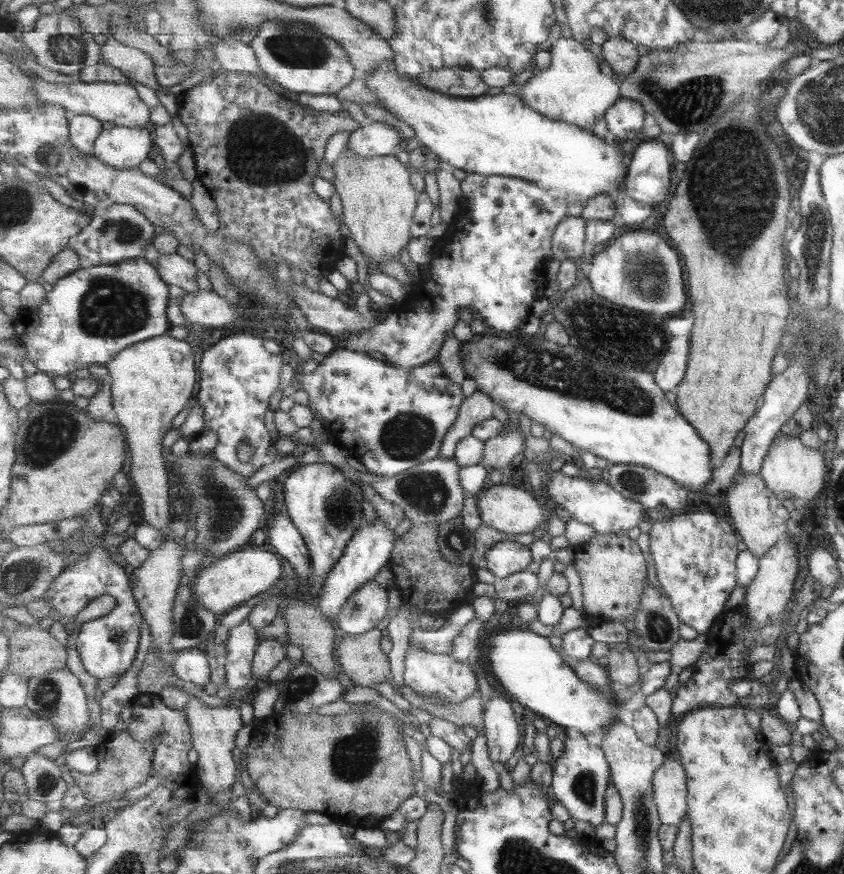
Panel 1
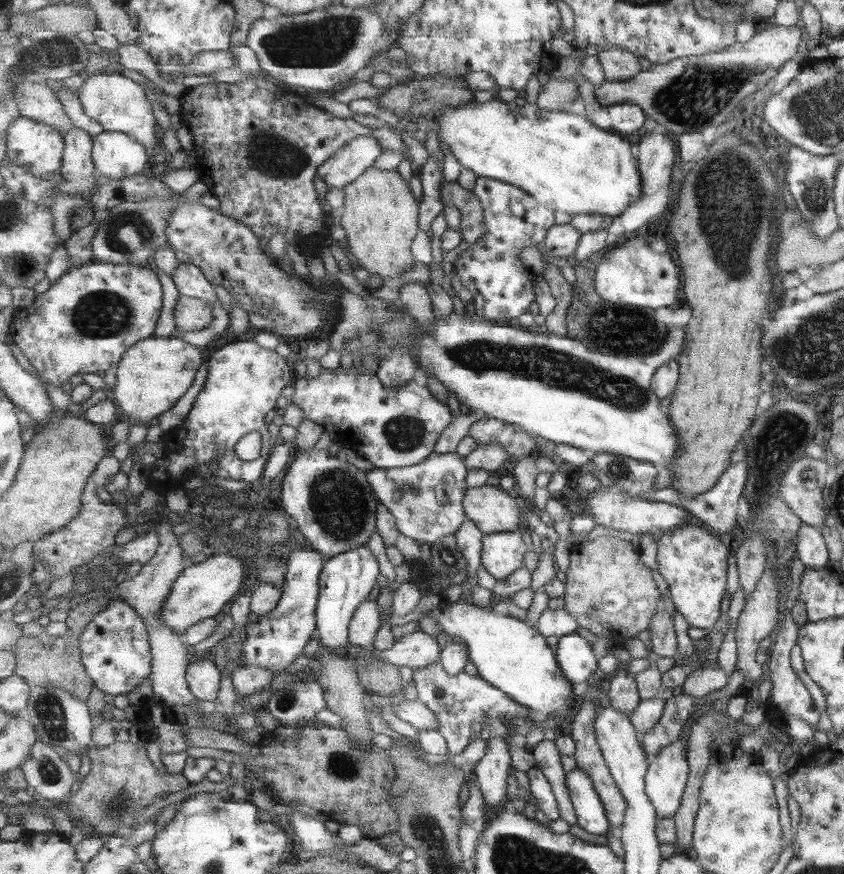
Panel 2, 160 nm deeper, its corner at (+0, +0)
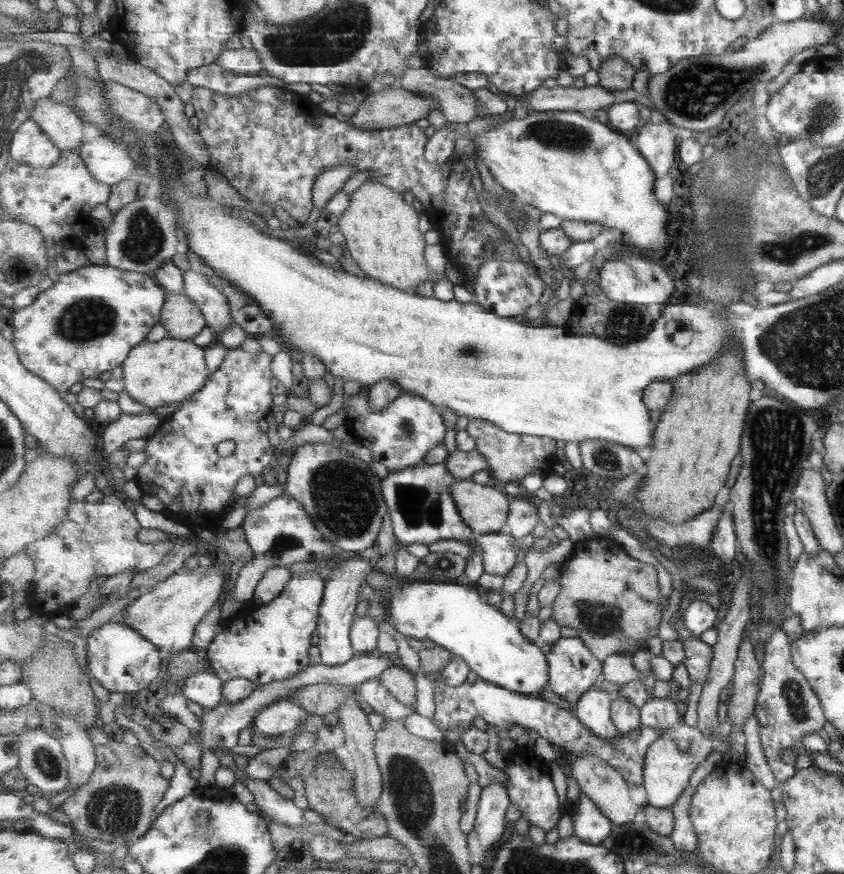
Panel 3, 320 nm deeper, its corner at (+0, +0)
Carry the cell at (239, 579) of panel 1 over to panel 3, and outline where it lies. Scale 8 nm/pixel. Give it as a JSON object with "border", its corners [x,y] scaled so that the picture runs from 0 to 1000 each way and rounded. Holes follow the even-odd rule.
{"border":[[[259,642],[252,643],[250,650],[219,651],[209,653],[194,666],[188,667],[180,677],[162,684],[146,699],[145,713],[161,721],[169,730],[187,739],[193,748],[211,749],[229,743],[233,715],[259,686],[267,662],[262,656]]]}

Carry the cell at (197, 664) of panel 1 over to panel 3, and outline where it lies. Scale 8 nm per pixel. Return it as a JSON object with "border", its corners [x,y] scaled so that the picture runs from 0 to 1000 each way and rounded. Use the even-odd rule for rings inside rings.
{"border":[[[243,768],[223,775],[214,788],[220,799],[236,805],[244,814],[254,811],[265,802],[265,781],[267,779],[254,768]]]}

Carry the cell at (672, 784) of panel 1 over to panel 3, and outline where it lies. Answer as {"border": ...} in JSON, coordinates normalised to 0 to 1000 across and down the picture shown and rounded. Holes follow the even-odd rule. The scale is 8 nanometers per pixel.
{"border":[[[805,828],[788,836],[786,842],[775,847],[769,852],[764,867],[763,902],[765,904],[768,919],[778,924],[793,924],[802,918],[809,905],[818,898],[818,890],[827,876],[836,871],[845,860],[858,855],[858,860],[864,859],[864,844],[847,846],[839,843],[826,832],[819,833],[812,828]]]}

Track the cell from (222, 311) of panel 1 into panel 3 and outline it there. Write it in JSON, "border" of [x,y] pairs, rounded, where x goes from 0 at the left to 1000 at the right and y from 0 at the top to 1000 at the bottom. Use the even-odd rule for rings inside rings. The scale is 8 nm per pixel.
{"border":[[[198,336],[190,368],[201,387],[226,390],[245,374],[235,347],[222,338]]]}

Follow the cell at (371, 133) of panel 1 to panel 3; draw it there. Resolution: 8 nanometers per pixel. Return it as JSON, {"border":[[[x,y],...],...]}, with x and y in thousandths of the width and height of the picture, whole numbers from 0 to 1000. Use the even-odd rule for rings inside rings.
{"border":[[[405,188],[382,199],[372,213],[372,237],[385,239],[396,222],[404,219],[406,211],[419,197],[424,197],[419,188]]]}

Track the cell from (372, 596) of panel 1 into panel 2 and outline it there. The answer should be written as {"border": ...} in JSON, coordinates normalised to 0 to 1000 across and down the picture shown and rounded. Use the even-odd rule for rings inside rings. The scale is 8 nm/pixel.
{"border":[[[437,686],[430,689],[422,698],[415,716],[415,737],[422,737],[428,741],[442,740],[453,714],[447,690]]]}

